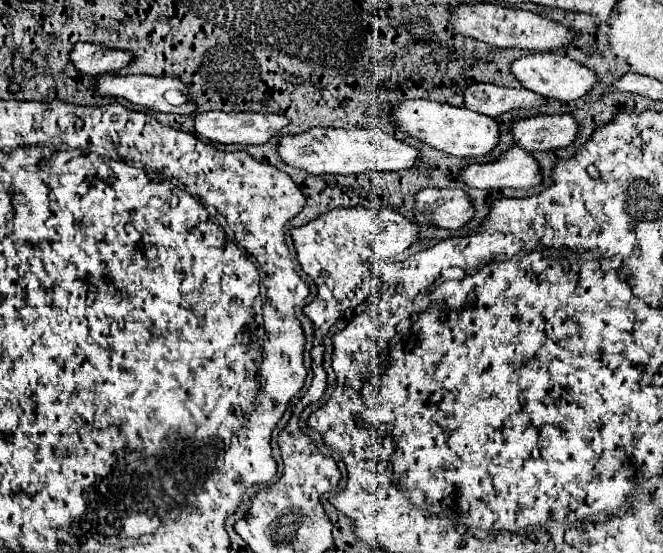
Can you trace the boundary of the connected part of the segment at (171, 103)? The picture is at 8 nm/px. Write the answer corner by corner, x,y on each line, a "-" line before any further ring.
107,74
97,80
97,92
101,96
125,98
137,106
145,106
145,108
157,110
157,112
171,112
171,114
185,114
185,116
193,116
197,112
197,104
193,104
187,98
185,84
181,84
181,80
169,78
169,76
157,78
157,76
111,76
111,74

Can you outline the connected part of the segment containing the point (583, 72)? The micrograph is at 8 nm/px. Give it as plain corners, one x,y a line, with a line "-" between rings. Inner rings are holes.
535,52
535,54
523,56
511,64
511,70
527,90
533,90
545,98
553,98
561,102
571,102
587,96
599,82
597,74
591,68
571,60
565,54
553,54
553,52
543,52
543,54

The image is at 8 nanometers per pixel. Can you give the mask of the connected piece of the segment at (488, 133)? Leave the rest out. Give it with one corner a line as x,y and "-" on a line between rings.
405,100
393,108
391,120
401,132
413,136
415,140
459,158
485,156
499,144
499,124
491,116
473,112
469,108
457,108
431,100

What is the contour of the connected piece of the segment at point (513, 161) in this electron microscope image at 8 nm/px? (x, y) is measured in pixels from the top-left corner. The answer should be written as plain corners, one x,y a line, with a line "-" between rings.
515,146
495,162
467,166
461,180
471,188
533,188
541,184
543,176
539,162

